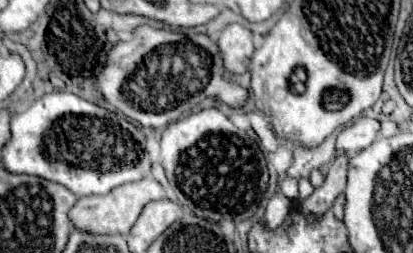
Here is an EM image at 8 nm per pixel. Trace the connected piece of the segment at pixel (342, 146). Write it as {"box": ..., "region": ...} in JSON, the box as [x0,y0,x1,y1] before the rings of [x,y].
{"box":[337,117,381,153],"region":[[[369,117],[355,119],[349,127],[345,127],[339,133],[337,151],[345,151],[345,153],[361,151],[379,137],[379,131],[381,131],[381,123],[377,119],[369,119]]]}

